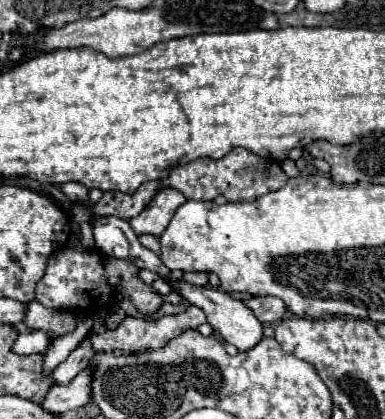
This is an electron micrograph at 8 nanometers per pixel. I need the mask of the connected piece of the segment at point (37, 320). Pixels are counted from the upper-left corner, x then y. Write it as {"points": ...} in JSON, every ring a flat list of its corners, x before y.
{"points":[[31,301,27,305,25,325,29,329,43,329,55,339,61,333,71,333,75,329,75,315,71,311,47,309,39,301]]}

